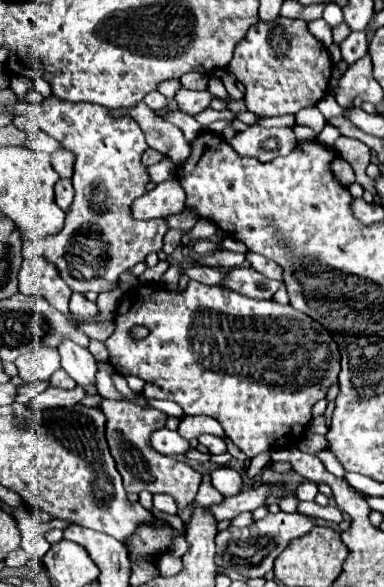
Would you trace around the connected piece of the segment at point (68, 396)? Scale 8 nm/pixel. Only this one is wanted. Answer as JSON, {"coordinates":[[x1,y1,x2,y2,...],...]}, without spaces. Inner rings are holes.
{"coordinates":[[75,386,73,390,61,390,61,388,47,388,43,394,35,396,29,406,33,410,45,410,45,408,57,408,57,406,75,406,85,398,85,388]]}

